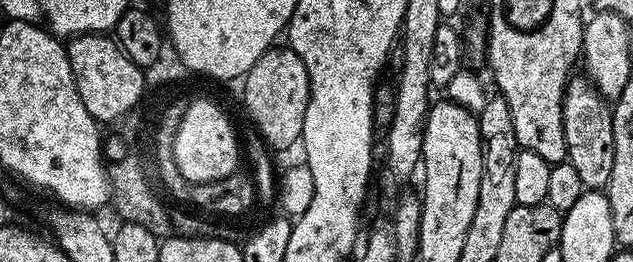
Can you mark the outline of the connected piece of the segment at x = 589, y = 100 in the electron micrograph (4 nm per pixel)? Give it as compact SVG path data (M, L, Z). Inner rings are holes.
M569 76L568 86L564 88L562 127L566 135L566 161L578 171L585 190L604 191L610 183L610 171L614 171L612 110L595 84L587 76L584 77Z

